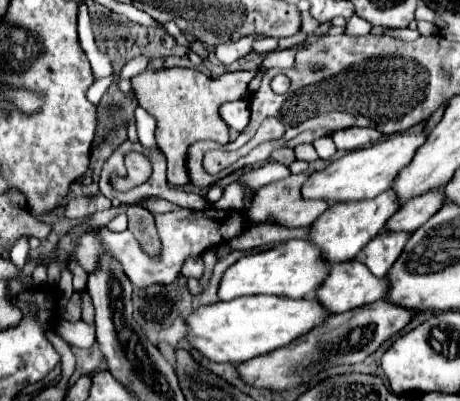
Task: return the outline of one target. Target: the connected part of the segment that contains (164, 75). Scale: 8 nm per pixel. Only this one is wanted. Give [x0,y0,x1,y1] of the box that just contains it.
[132,68,256,186]

